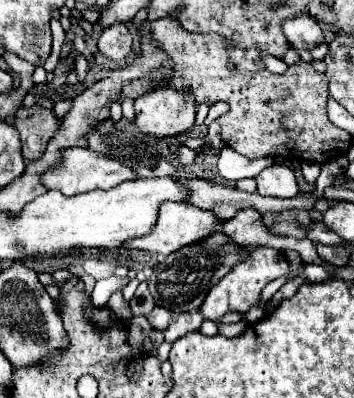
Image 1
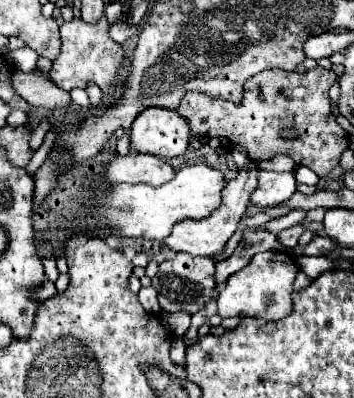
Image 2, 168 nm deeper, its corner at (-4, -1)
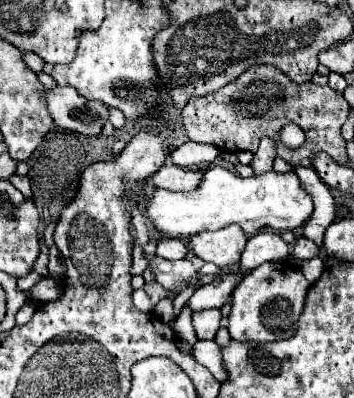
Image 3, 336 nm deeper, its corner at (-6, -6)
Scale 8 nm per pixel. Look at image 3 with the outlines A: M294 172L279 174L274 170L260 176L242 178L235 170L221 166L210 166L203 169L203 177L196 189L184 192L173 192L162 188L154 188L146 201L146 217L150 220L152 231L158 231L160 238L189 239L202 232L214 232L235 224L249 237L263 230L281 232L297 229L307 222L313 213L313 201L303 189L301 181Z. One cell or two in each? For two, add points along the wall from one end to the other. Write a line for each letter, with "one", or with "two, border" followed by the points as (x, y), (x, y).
A: one

